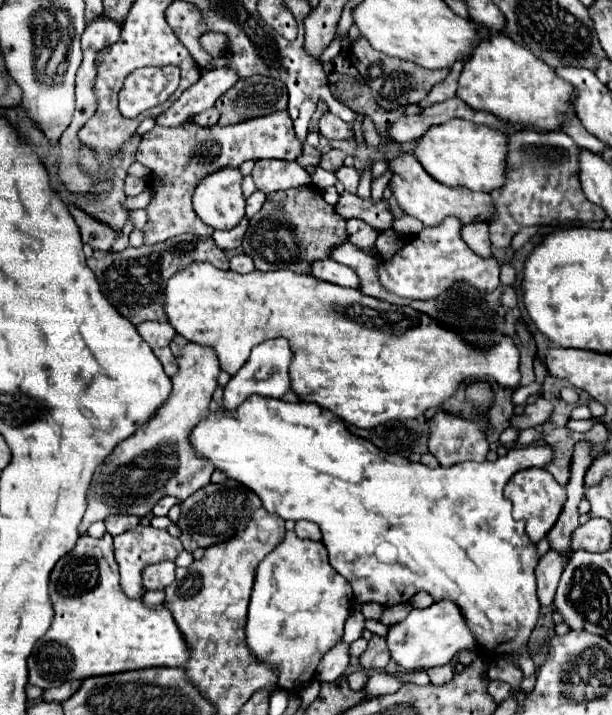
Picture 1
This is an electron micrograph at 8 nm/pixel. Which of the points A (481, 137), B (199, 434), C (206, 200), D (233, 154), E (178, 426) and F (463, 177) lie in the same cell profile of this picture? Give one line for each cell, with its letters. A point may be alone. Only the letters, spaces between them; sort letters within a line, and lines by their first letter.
A F
B
C
D
E

